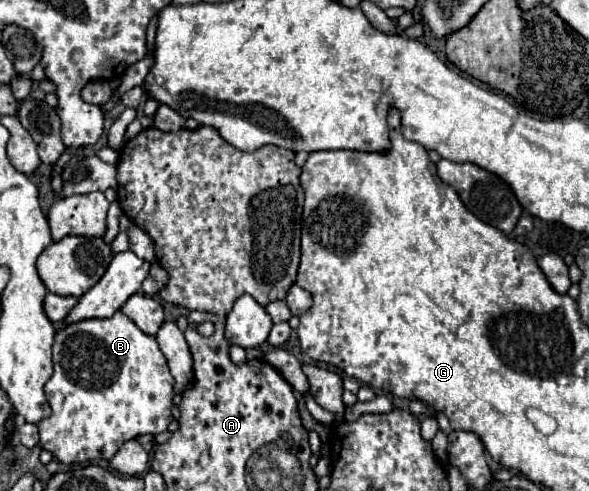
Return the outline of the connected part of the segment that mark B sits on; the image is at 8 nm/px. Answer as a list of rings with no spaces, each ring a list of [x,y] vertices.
[[[116,311],[108,319],[82,319],[68,323],[56,333],[54,341],[54,375],[44,385],[46,399],[52,407],[50,419],[38,423],[40,447],[50,451],[64,465],[84,465],[110,459],[116,447],[140,435],[158,435],[172,421],[174,379],[154,337],[142,333],[132,319]]]

